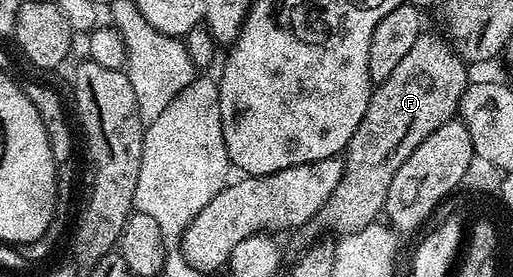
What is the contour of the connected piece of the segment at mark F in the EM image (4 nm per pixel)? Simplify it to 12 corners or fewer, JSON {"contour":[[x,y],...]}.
{"contour":[[421,33],[372,90],[314,217],[342,237],[384,214],[393,173],[456,118],[464,56]]}

